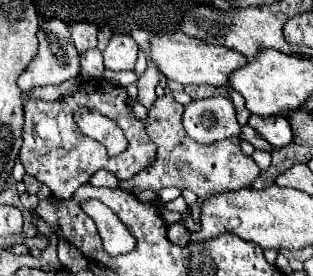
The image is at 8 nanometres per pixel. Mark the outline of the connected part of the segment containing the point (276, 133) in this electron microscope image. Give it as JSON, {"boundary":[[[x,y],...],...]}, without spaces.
{"boundary":[[[251,115],[249,125],[263,139],[267,139],[273,147],[285,147],[293,139],[291,123],[289,123],[287,117],[257,117],[257,115]]]}

